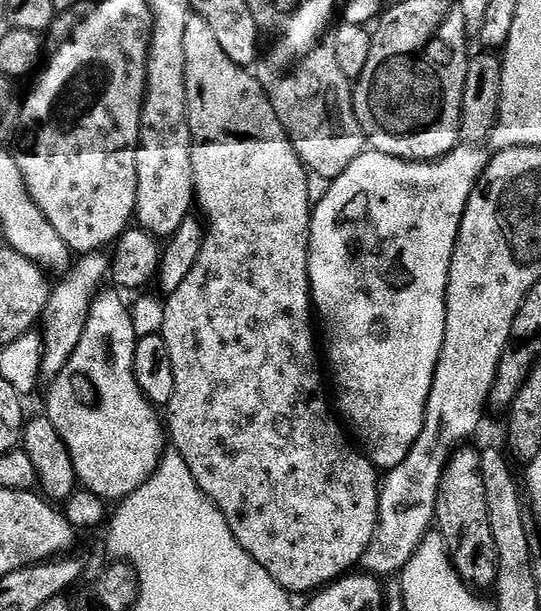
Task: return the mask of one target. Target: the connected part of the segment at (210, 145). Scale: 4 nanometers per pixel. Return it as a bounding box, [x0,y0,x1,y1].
[162,16,381,595]

